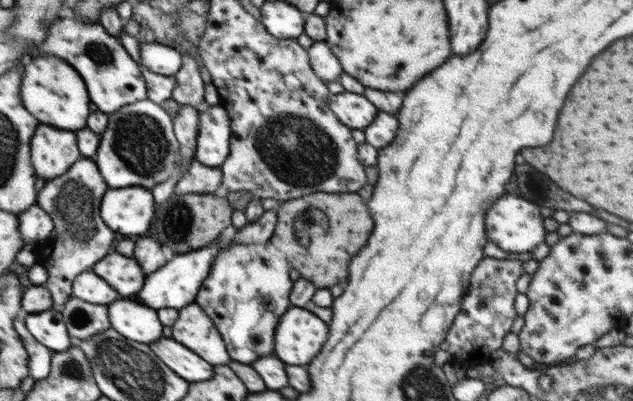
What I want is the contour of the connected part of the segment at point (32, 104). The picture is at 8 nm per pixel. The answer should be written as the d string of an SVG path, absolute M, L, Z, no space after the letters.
M57 56L33 57L27 62L25 76L21 78L21 94L25 100L25 108L31 114L49 126L61 130L79 130L85 128L89 112L89 94L81 76L75 76L75 68L71 68L65 60Z

